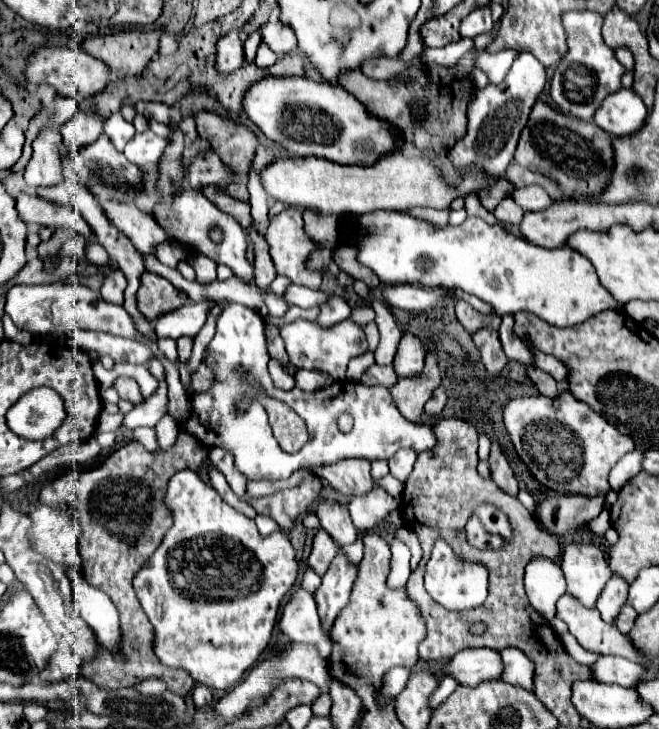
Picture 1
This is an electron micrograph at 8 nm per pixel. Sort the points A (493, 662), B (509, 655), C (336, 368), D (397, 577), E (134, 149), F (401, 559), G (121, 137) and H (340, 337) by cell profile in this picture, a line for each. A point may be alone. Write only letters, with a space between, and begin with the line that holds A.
A
B
C H
D F
E
G

